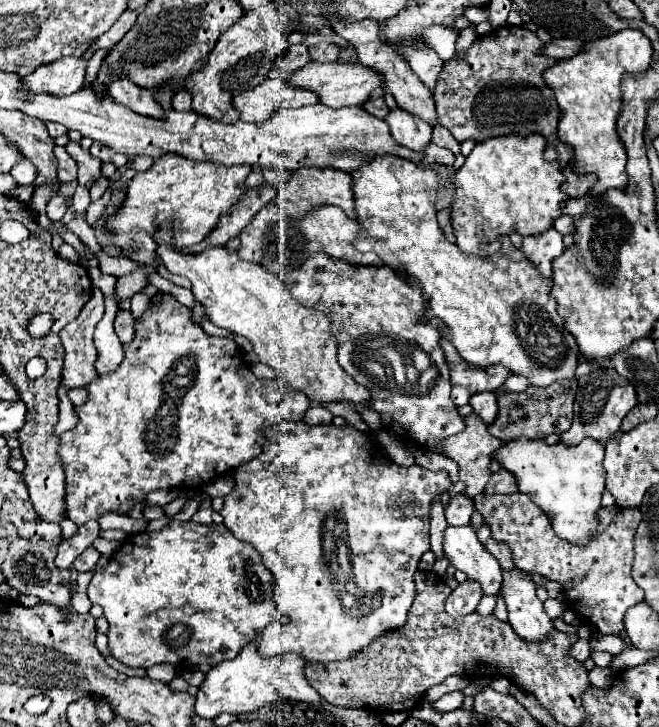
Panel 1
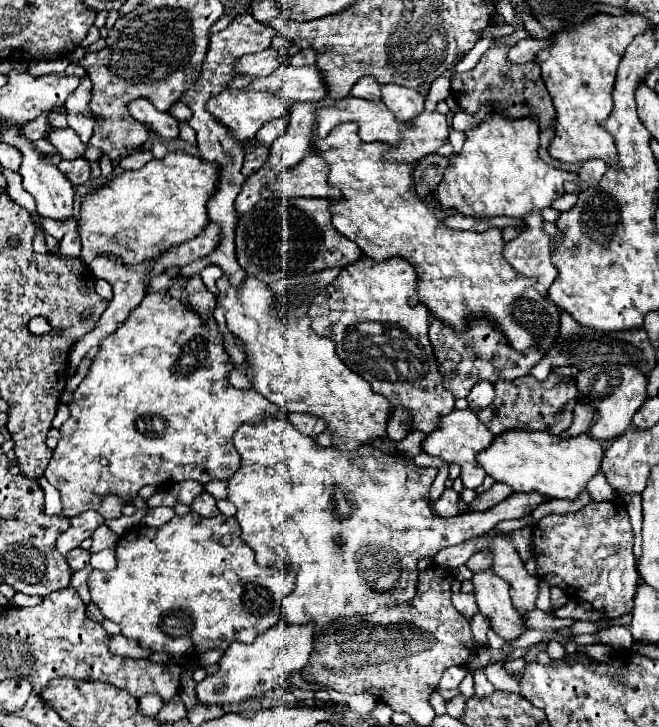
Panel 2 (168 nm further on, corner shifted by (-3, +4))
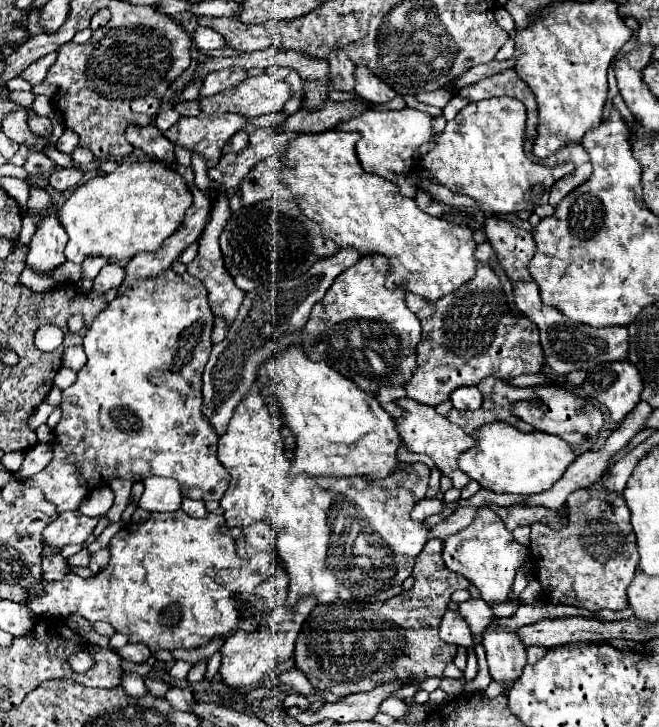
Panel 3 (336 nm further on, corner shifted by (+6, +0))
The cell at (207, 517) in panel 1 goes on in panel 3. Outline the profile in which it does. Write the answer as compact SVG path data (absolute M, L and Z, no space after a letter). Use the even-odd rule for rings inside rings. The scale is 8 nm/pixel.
M184 498L182 500L182 510L194 518L204 518L208 514L208 510L204 508L202 500L192 500L192 498Z

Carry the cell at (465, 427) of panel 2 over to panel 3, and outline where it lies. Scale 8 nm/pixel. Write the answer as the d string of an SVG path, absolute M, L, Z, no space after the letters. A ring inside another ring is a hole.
M402 398L398 400L398 406L404 408L404 416L400 420L396 420L396 428L398 428L398 434L400 438L406 442L408 450L410 452L416 452L416 454L426 454L434 460L434 464L442 470L444 476L450 476L452 482L454 482L454 488L462 490L466 488L466 484L470 482L468 474L464 474L460 468L458 468L458 456L466 450L470 450L474 446L474 438L468 436L460 426L448 422L446 416L440 416L432 406L424 406L412 398Z

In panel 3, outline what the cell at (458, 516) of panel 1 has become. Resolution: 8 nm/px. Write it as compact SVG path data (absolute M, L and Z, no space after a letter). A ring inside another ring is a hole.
M424 498L424 500L420 500L420 502L414 506L412 520L426 520L426 518L430 518L430 516L434 516L434 514L440 514L440 512L442 512L442 506L444 506L444 502L438 500L438 498L432 498L432 500Z

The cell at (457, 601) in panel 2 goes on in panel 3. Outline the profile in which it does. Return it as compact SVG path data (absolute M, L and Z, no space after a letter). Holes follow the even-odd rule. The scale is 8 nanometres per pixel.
M448 610L448 612L444 614L442 624L440 624L440 638L442 638L444 642L456 644L456 646L464 646L464 648L474 646L474 638L472 638L470 626L468 626L468 622L460 616L458 610Z

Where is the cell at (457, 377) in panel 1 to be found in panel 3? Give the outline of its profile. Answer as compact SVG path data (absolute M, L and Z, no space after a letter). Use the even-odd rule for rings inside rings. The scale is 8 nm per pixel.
M478 264L478 272L472 282L462 286L454 294L440 298L436 304L428 304L416 294L406 294L406 306L422 322L422 338L418 342L418 368L406 386L408 398L414 398L420 404L438 406L446 402L456 388L476 386L482 378L494 376L500 380L512 380L520 374L540 372L544 368L544 354L538 342L536 324L532 324L528 318L518 320L506 314L506 298L500 292L502 286L494 270L488 264Z

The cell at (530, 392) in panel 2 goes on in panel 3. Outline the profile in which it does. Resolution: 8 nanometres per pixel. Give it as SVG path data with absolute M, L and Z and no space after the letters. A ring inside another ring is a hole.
M484 378L478 384L478 390L482 390L482 396L484 396L480 410L476 410L476 412L458 412L458 410L448 412L448 420L456 422L460 428L464 428L466 434L474 434L474 430L478 430L480 426L500 422L500 420L514 426L514 428L520 428L522 432L536 430L512 414L514 402L536 398L534 388L516 388L516 386L510 386L508 382L498 380L498 378Z

